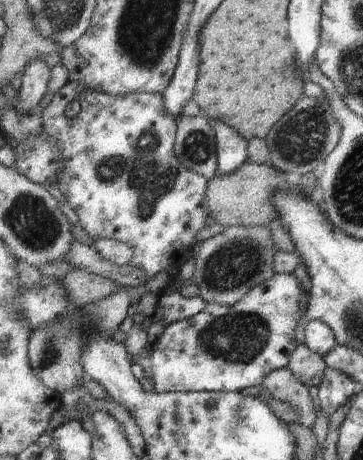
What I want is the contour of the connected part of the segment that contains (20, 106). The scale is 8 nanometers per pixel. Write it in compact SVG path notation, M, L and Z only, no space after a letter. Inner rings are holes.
M33 60L22 75L20 97L16 104L19 114L33 114L32 110L43 100L43 96L49 90L49 81L52 77L52 69L45 60Z

